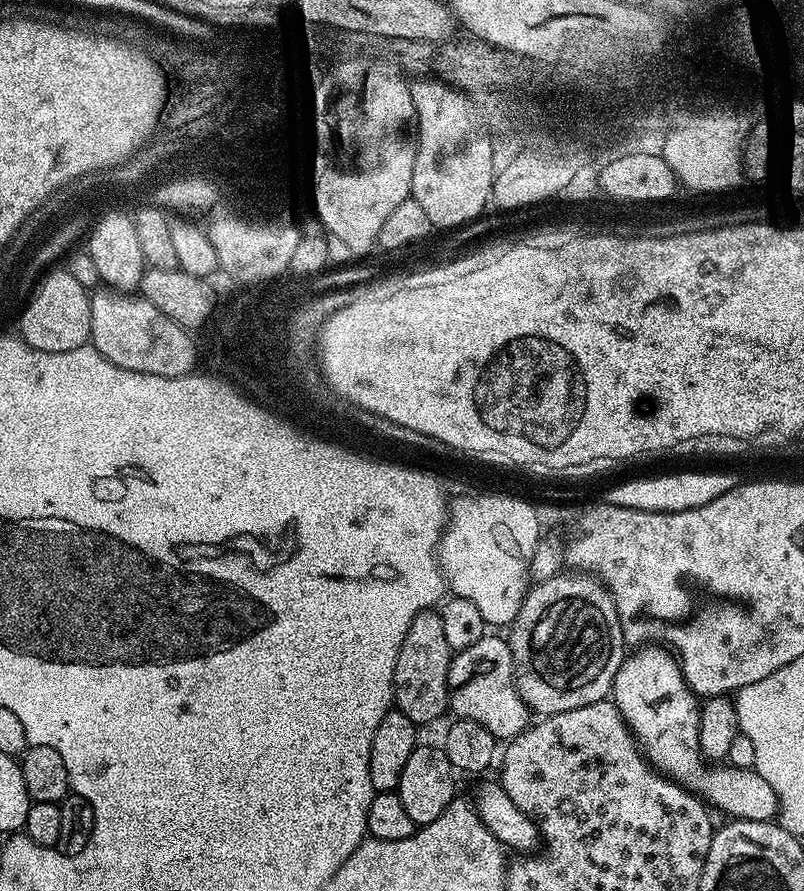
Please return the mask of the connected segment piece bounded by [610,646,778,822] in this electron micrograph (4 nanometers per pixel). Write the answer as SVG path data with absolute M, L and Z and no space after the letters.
M654 646L635 652L634 656L625 655L612 683L610 699L627 721L628 731L636 736L649 763L661 775L700 797L705 805L725 812L725 817L754 822L772 820L777 815L778 805L774 790L770 790L766 778L752 768L734 768L720 762L709 762L700 753L700 704L684 681L679 661L665 649Z

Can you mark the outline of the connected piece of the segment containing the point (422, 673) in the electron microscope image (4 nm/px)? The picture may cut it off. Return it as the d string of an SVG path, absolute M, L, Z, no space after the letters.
M429 610L417 614L410 622L410 630L398 650L398 662L394 666L394 678L390 682L390 692L394 697L395 707L402 714L406 714L410 722L418 726L432 724L443 712L449 711L448 675L453 655L452 647L446 642L446 633L442 630L442 618L439 611Z

